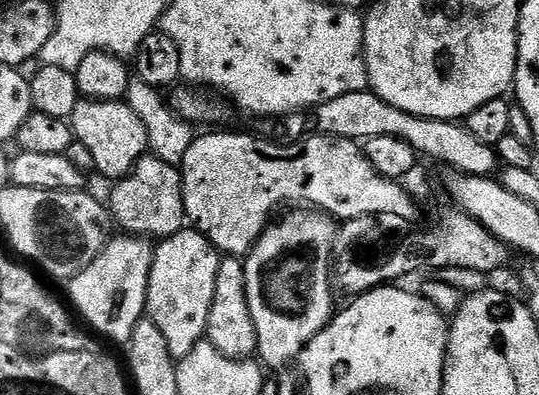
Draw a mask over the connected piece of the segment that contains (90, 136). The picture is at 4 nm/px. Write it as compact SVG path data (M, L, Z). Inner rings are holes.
M80 99L74 107L70 124L73 138L89 149L90 156L94 159L95 172L97 174L101 173L104 177L109 177L109 182L115 183L119 181L149 152L148 136L146 135L146 127L142 123L142 119L138 119L138 115L134 115L132 108L123 100L89 101Z

